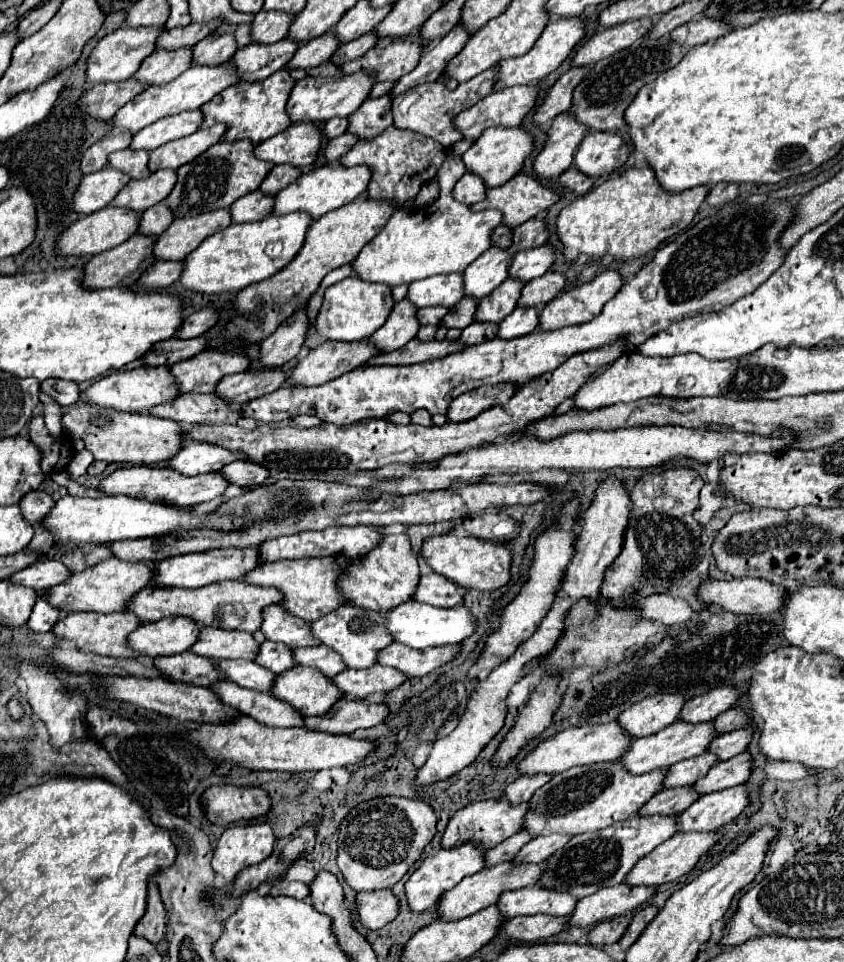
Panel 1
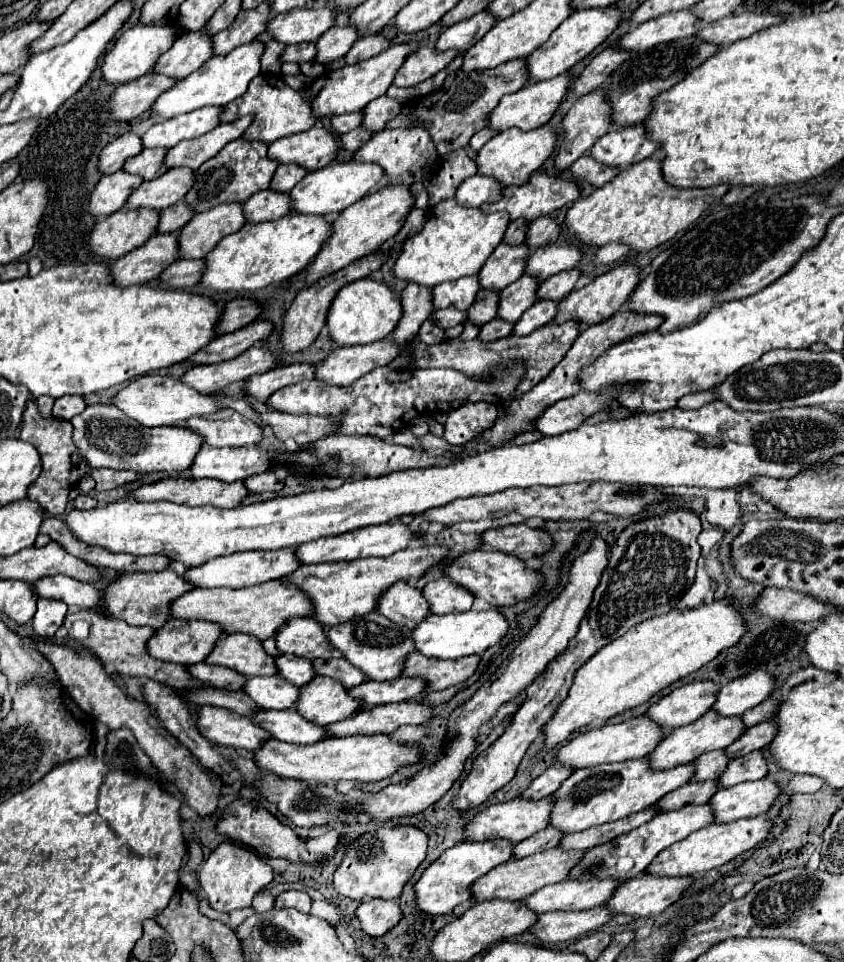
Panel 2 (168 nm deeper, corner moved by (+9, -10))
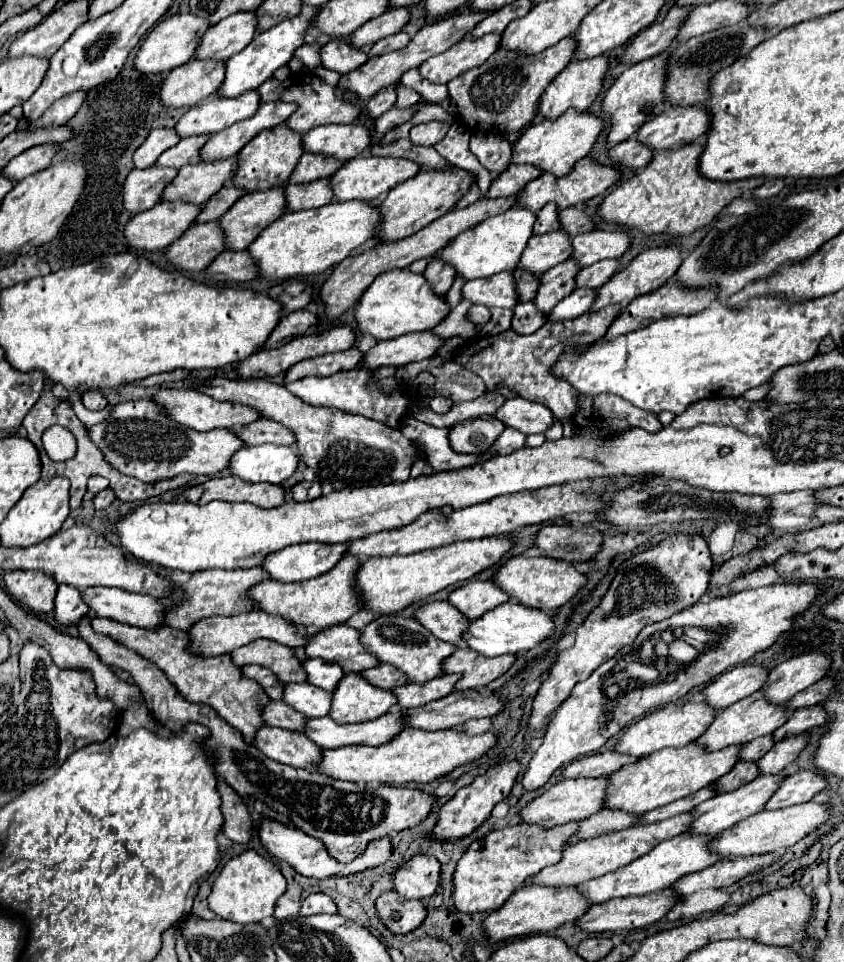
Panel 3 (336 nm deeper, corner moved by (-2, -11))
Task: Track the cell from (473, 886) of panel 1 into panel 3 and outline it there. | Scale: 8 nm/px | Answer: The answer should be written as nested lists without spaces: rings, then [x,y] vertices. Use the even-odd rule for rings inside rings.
[[[682,814],[682,816],[674,816],[670,820],[658,822],[658,824],[646,824],[646,826],[632,826],[626,830],[618,830],[618,832],[610,832],[606,836],[598,836],[598,838],[590,838],[590,840],[580,840],[580,842],[570,842],[564,850],[562,850],[562,860],[554,866],[542,868],[538,874],[530,876],[526,880],[526,884],[538,884],[538,886],[550,886],[550,888],[558,888],[558,886],[576,886],[582,880],[592,880],[596,876],[602,876],[606,872],[614,872],[630,862],[634,862],[638,856],[644,856],[646,852],[650,852],[650,848],[654,848],[656,844],[660,844],[666,838],[678,836],[684,830],[688,830],[692,816],[690,814]]]

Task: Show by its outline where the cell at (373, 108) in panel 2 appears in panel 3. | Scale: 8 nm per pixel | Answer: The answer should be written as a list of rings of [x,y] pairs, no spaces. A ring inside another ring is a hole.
[[[398,86],[396,88],[396,94],[398,94],[398,98],[396,98],[396,108],[408,108],[408,106],[412,106],[412,104],[416,104],[416,102],[420,102],[420,96],[412,90],[412,88],[406,88],[406,86]]]

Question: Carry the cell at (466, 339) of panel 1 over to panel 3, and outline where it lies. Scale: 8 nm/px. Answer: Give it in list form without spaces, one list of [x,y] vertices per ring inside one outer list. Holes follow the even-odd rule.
[[[532,302],[526,304],[518,304],[512,316],[512,328],[516,334],[530,334],[536,332],[538,326],[542,326],[546,322],[544,312],[536,310]]]

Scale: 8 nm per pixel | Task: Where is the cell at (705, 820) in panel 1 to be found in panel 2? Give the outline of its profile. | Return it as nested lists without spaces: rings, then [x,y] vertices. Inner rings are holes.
[[[763,777],[757,781],[747,781],[735,787],[719,789],[711,797],[711,807],[717,823],[729,823],[735,819],[757,817],[769,811],[769,807],[781,795],[781,787],[777,781]]]

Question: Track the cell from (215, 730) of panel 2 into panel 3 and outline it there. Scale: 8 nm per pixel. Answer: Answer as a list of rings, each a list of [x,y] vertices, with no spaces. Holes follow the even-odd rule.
[[[266,724],[258,728],[252,744],[272,760],[278,760],[294,768],[306,768],[306,770],[310,770],[312,764],[320,760],[320,752],[322,752],[322,748],[318,748],[300,732],[290,732]]]

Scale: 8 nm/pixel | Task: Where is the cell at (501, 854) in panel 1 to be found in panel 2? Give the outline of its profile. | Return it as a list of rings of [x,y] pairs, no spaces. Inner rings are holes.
[[[545,827],[543,831],[539,831],[533,837],[529,837],[529,839],[525,839],[525,841],[515,845],[515,849],[513,849],[515,859],[523,859],[527,855],[533,855],[533,853],[557,847],[559,839],[563,839],[563,837],[565,837],[563,831],[555,831],[555,827]]]

